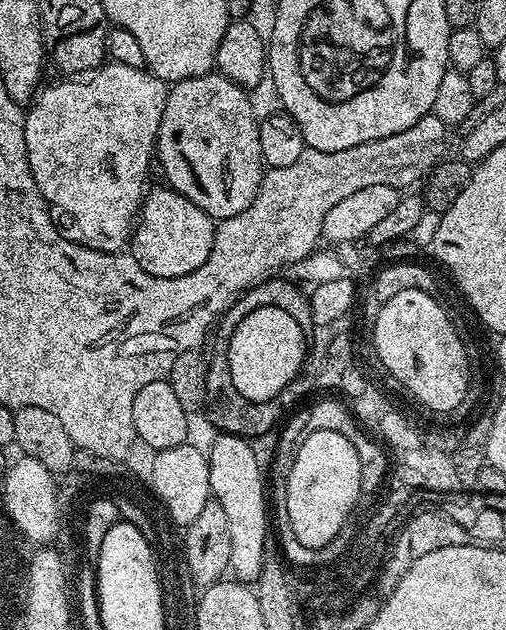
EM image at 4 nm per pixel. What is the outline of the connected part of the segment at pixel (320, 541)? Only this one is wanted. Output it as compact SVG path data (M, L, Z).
M315 431L300 439L300 446L294 455L294 462L287 480L287 515L290 516L291 530L300 544L313 550L321 550L342 533L349 513L357 506L357 497L362 497L360 488L359 455L355 445L347 436L338 432Z

